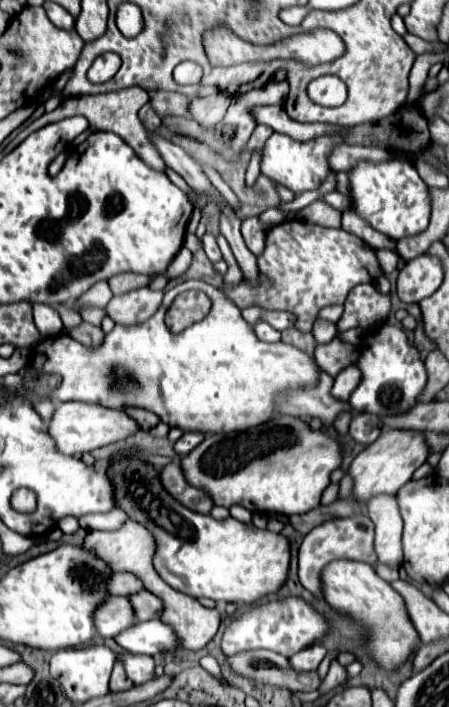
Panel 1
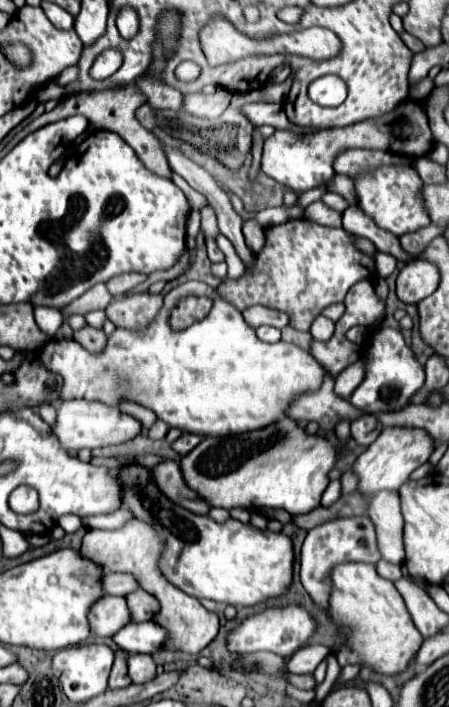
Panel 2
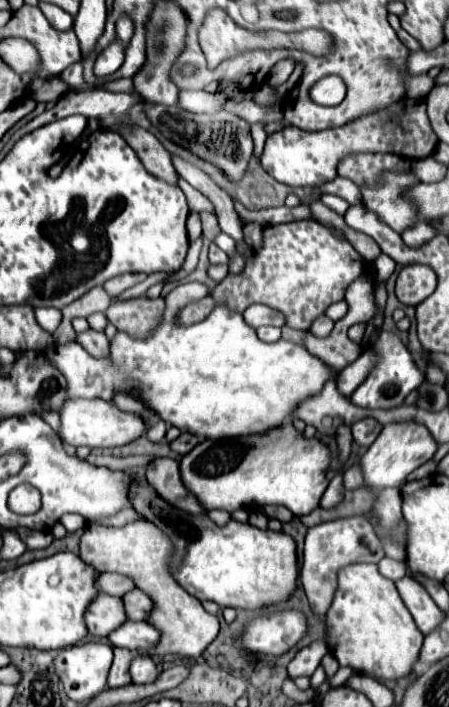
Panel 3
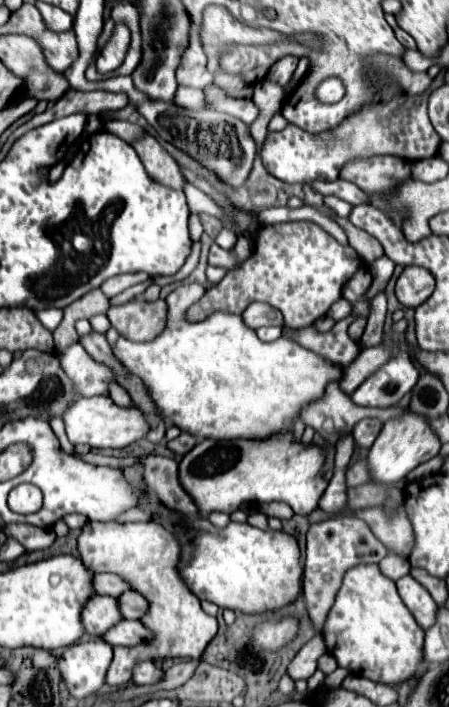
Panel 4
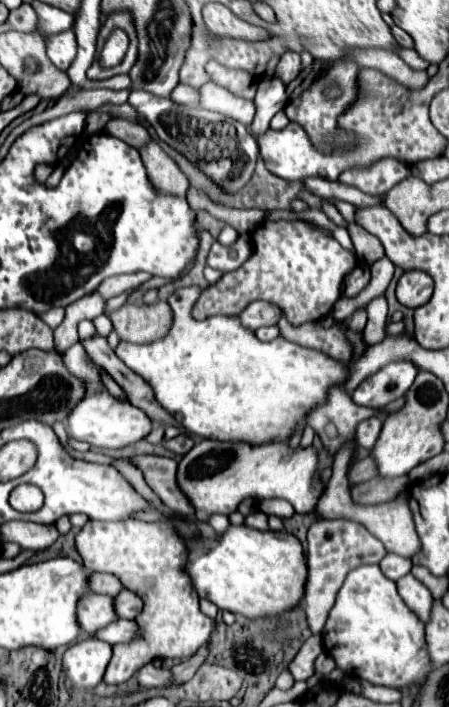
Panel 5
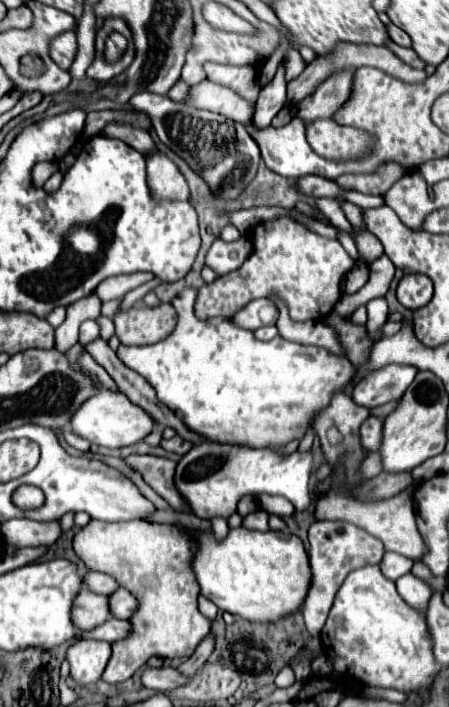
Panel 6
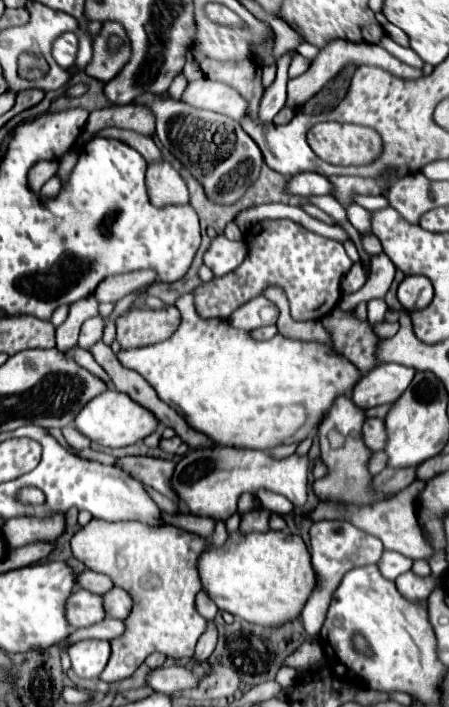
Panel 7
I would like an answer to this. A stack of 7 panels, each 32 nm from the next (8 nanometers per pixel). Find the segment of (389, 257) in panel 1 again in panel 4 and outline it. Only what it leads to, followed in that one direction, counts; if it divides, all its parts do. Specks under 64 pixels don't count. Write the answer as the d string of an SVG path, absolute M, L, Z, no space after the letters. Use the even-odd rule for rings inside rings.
M382 256L372 264L370 270L372 270L372 276L374 276L374 282L372 282L370 290L368 290L368 296L374 296L374 294L378 294L380 290L386 288L388 280L390 280L390 276L394 272L394 262L388 256Z

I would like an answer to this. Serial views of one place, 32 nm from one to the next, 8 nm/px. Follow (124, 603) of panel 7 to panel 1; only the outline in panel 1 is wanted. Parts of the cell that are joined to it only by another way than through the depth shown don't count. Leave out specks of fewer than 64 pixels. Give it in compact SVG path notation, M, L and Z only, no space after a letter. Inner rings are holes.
M148 590L138 592L130 600L132 600L132 606L134 606L136 616L138 616L140 622L152 620L152 618L160 618L162 608L164 608L164 602L158 596L154 596L152 592L148 592Z

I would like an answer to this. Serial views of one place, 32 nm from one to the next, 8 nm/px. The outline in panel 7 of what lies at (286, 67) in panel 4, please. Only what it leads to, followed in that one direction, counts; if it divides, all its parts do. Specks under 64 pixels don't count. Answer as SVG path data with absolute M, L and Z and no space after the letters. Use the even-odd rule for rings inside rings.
M294 52L292 62L290 62L290 70L288 70L288 78L296 78L296 76L304 74L308 70L308 66L310 66L310 60L306 60L298 52Z

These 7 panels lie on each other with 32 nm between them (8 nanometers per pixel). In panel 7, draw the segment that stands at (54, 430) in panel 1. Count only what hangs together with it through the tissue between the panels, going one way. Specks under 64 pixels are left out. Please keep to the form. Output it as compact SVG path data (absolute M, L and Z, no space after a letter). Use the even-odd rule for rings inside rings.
M104 390L96 398L92 398L74 418L74 428L90 438L92 442L108 448L122 448L136 444L150 436L158 426L158 420L146 410L140 408L136 402L132 402L128 396L120 394L118 390Z

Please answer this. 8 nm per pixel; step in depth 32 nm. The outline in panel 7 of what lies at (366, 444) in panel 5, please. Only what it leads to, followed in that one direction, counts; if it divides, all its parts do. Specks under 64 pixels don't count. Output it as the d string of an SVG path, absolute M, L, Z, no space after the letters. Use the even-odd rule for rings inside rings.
M366 418L362 426L362 438L366 448L370 450L382 450L384 448L384 420L380 418Z

